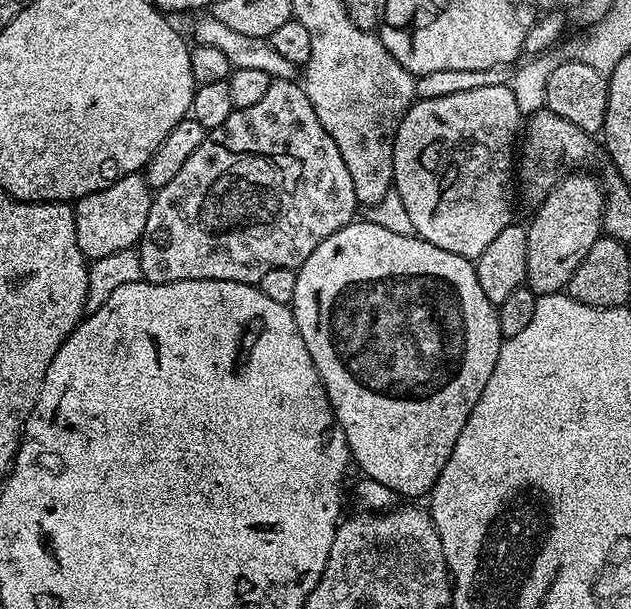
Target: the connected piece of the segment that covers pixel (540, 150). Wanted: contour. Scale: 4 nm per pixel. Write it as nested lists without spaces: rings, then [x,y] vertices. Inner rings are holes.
[[[543,108],[537,110],[535,114],[529,115],[524,122],[524,137],[520,142],[520,157],[516,162],[516,186],[520,191],[521,201],[523,198],[524,201],[531,202],[531,204],[543,202],[548,196],[548,192],[554,187],[555,181],[563,177],[562,166],[570,166],[566,168],[585,167],[582,165],[594,154],[594,141],[595,139],[591,135],[576,128],[576,124],[568,124],[568,120],[564,120],[564,116],[556,116],[556,112]]]

